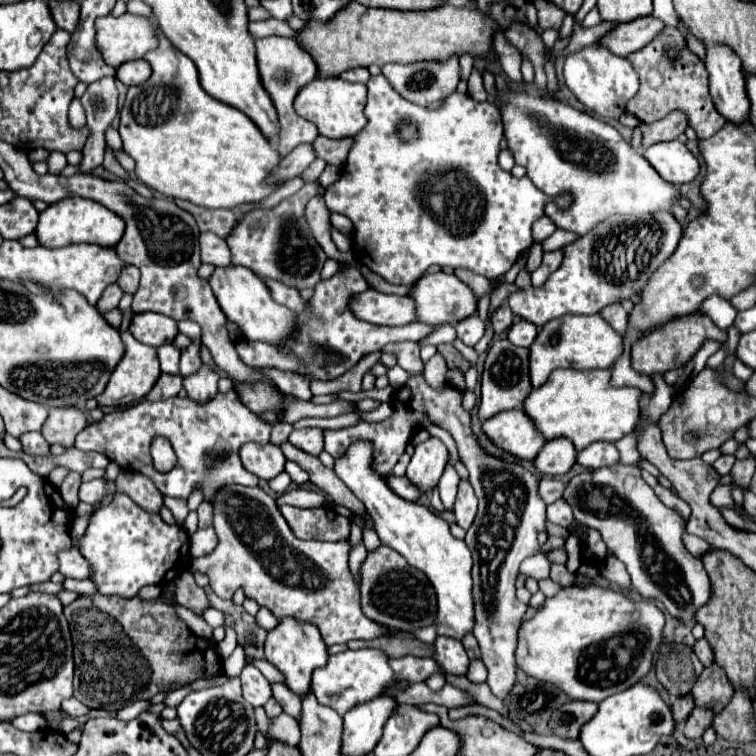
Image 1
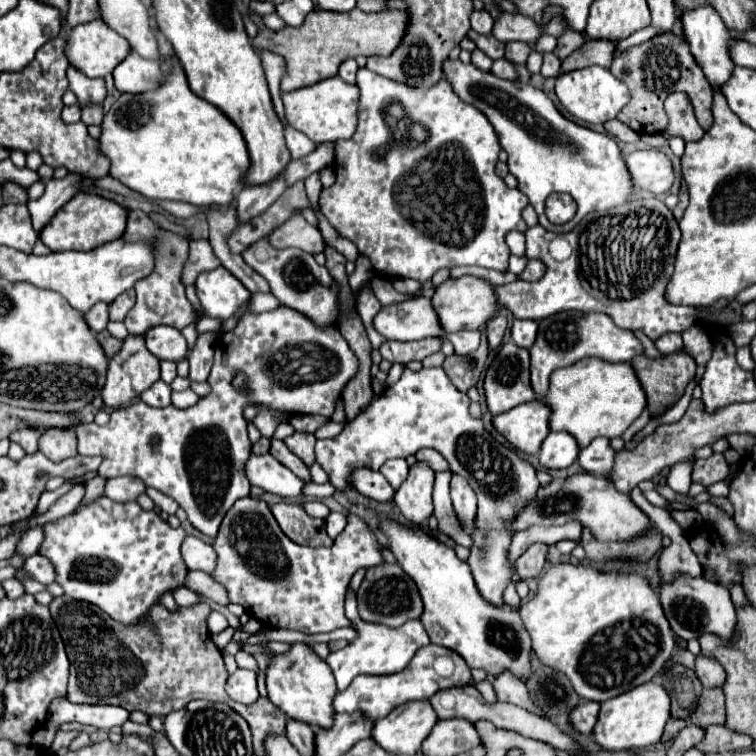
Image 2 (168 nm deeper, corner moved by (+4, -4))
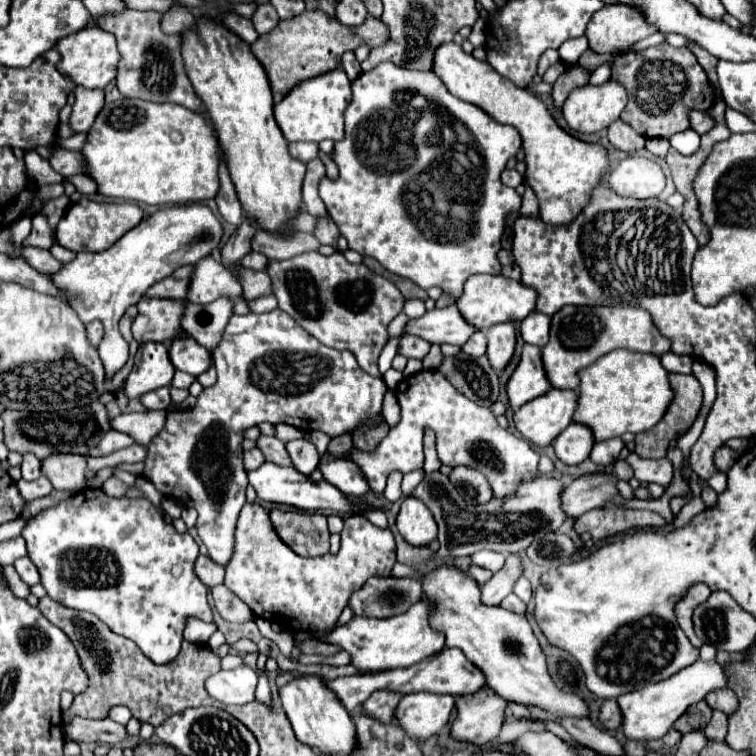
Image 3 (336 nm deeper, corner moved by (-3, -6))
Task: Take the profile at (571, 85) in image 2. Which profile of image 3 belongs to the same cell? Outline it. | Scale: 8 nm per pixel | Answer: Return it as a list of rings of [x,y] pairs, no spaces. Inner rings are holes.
[[[610,80],[602,86],[586,84],[574,90],[568,96],[562,112],[566,124],[574,132],[594,134],[610,126],[610,122],[620,116],[624,106],[626,90],[622,90],[620,84],[614,84],[614,80]]]

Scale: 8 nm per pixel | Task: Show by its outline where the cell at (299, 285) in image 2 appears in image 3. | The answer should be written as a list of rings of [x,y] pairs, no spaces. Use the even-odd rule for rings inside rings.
[[[304,252],[288,260],[270,260],[266,272],[272,278],[274,296],[278,298],[280,310],[292,316],[308,334],[318,338],[324,346],[334,350],[348,350],[356,356],[362,370],[372,376],[378,376],[378,356],[388,342],[388,324],[394,316],[398,316],[404,308],[404,296],[400,290],[380,274],[374,274],[364,264],[346,262],[344,254],[334,252],[332,256],[322,256],[320,252]]]

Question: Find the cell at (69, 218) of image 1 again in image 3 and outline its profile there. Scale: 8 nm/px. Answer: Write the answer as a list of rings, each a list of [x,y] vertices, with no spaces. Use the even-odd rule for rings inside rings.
[[[82,198],[80,202],[72,204],[66,210],[66,216],[62,216],[58,228],[56,228],[56,240],[60,246],[74,250],[74,252],[102,252],[110,248],[122,234],[138,226],[144,218],[144,212],[140,206],[132,202],[120,202],[120,204],[98,204],[92,200]]]

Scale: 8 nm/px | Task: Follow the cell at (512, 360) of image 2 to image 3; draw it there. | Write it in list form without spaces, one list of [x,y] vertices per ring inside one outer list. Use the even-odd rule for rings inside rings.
[[[526,344],[522,350],[522,360],[508,382],[508,398],[510,398],[512,410],[542,396],[550,388],[552,386],[544,372],[540,348]]]

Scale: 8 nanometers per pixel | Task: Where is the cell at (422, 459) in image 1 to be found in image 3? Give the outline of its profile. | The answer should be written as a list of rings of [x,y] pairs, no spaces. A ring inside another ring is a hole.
[[[404,498],[398,518],[396,518],[398,532],[410,546],[428,546],[432,540],[436,540],[436,524],[430,516],[430,510],[424,504],[418,504],[414,498]]]

